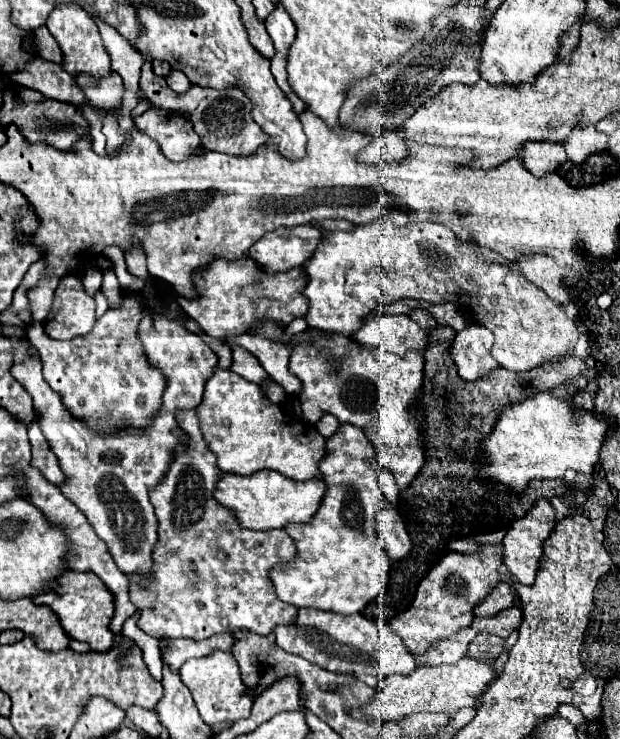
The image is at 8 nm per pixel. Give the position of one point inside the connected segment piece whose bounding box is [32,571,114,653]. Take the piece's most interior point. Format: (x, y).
(84, 607)

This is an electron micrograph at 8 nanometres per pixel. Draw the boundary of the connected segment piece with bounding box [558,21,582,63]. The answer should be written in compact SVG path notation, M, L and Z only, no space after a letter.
M582 21L576 23L576 25L572 25L568 29L568 33L562 33L562 37L560 37L560 49L558 49L558 59L566 61L566 63L570 61L570 55L572 55L574 47L578 47L578 43L580 43L580 25L582 25Z

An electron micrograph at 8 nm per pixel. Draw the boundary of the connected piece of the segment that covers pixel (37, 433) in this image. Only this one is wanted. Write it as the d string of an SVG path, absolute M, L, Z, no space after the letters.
M34 417L32 425L28 427L28 437L30 437L30 443L32 443L32 465L38 467L44 477L54 483L54 485L60 485L64 481L64 475L58 467L58 459L56 455L50 451L42 431L40 431L40 425L38 425L38 417Z

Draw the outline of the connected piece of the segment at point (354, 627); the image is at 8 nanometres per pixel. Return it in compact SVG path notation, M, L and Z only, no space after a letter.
M298 609L294 625L278 625L278 629L274 629L274 637L276 645L286 653L298 655L334 673L346 673L354 677L374 675L378 679L384 679L394 673L408 675L416 669L416 661L406 645L402 645L402 639L390 629L376 627L376 623L364 619L360 613L340 615L320 609Z

